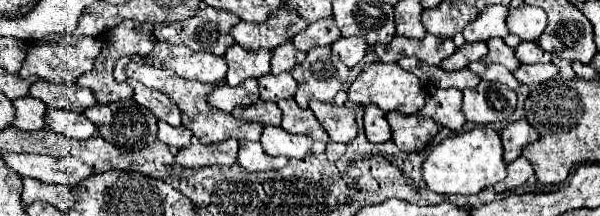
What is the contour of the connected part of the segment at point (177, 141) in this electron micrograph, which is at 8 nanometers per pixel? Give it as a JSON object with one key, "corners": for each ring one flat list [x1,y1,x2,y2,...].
{"corners":[[158,121,158,133,156,133,156,137,158,137,160,141,164,141,166,145,174,147,174,149,182,149,182,147,190,145,192,131,186,129,184,125,172,127,172,125,168,125,166,121]]}

